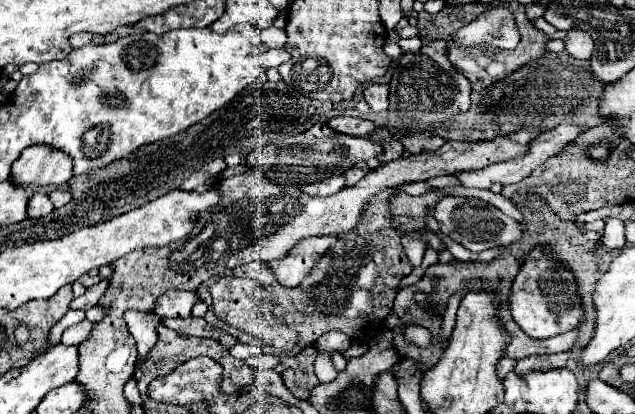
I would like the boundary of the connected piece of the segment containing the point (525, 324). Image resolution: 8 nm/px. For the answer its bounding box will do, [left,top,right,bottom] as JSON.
[511,248,583,338]

